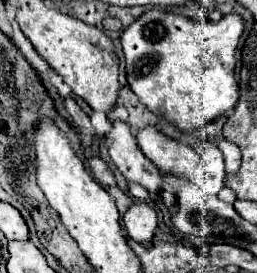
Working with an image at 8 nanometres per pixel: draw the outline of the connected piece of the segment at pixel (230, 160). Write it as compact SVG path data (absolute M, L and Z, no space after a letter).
M222 139L222 141L218 143L218 147L220 147L220 151L224 153L226 169L228 169L228 171L238 171L238 167L240 167L240 149L238 149L234 143L230 143L228 139Z

